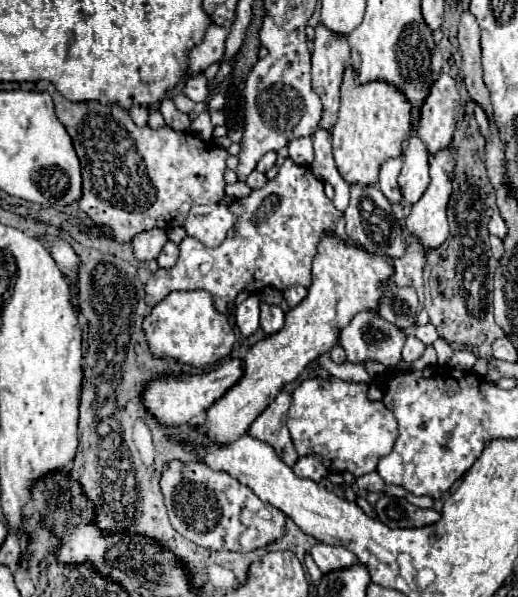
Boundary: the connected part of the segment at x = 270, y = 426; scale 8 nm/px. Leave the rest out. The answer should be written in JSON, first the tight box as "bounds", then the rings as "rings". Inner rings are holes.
{"bounds":[248,389,298,465],"rings":[[[282,389],[278,397],[264,409],[264,413],[260,413],[260,417],[248,429],[248,435],[274,447],[274,451],[286,465],[294,465],[298,459],[290,431],[286,427],[286,415],[290,403],[292,395],[286,389]]]}

